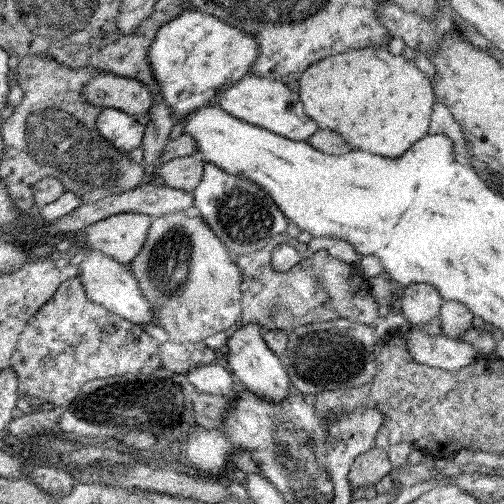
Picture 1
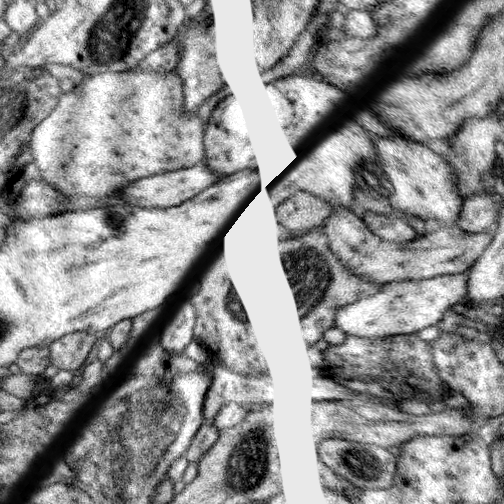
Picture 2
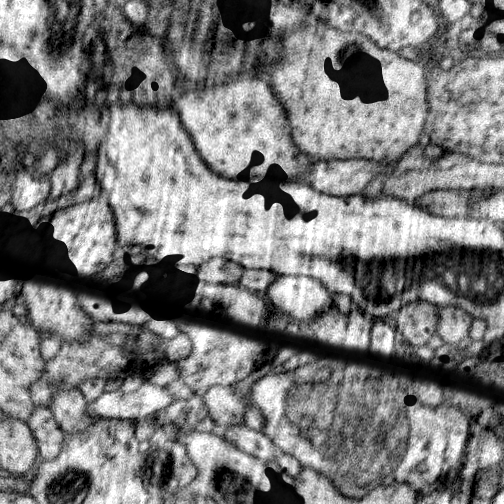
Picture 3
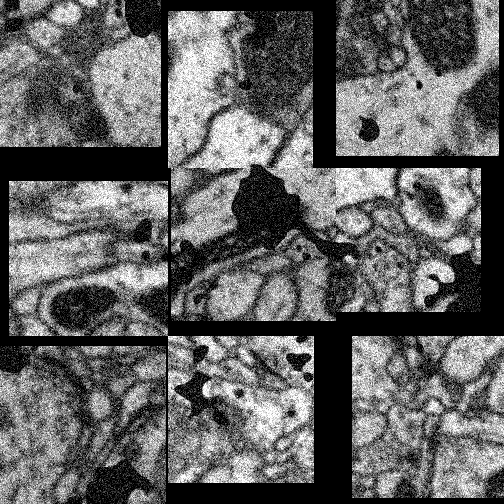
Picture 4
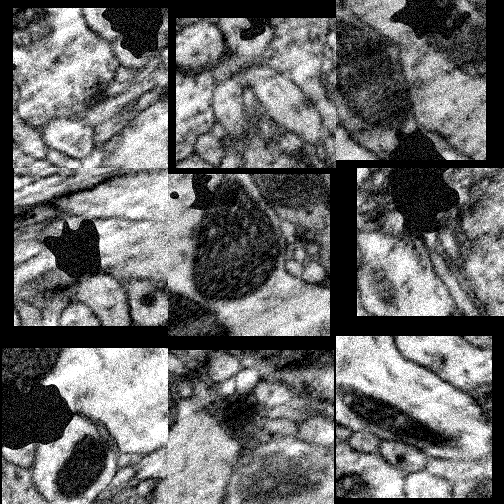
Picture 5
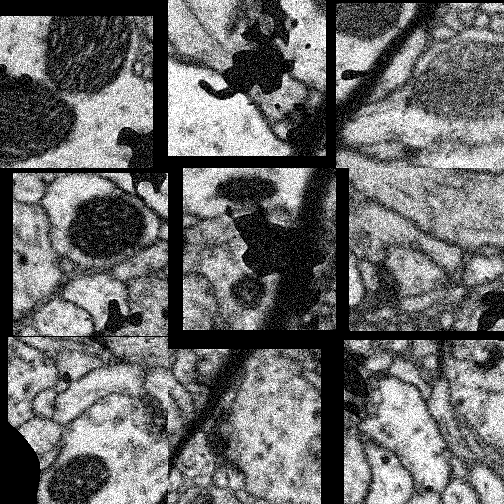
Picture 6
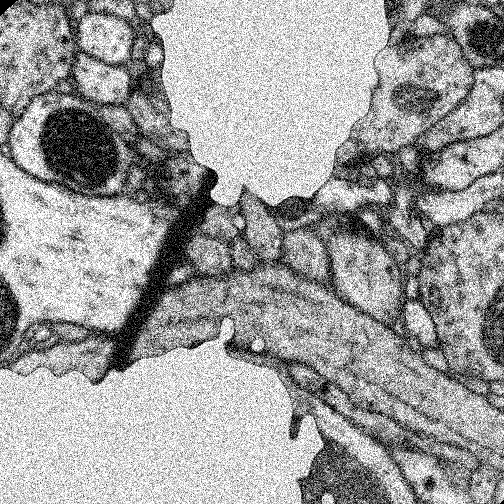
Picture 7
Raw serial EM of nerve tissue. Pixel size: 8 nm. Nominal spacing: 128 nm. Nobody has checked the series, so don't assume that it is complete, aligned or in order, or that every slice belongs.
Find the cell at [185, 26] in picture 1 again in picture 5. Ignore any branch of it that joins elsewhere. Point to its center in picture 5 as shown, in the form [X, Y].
[282, 484]

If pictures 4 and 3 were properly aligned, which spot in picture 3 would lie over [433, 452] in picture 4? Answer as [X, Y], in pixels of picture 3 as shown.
[133, 430]

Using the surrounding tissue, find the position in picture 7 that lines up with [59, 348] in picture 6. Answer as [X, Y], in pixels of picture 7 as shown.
[116, 20]

